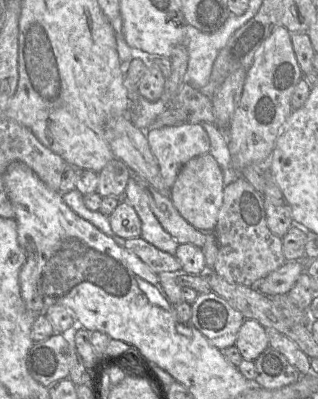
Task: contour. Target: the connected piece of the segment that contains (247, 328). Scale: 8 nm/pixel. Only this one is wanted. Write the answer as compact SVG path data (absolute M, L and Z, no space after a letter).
M245 319L238 332L235 346L243 359L254 361L269 347L266 328L254 319Z

